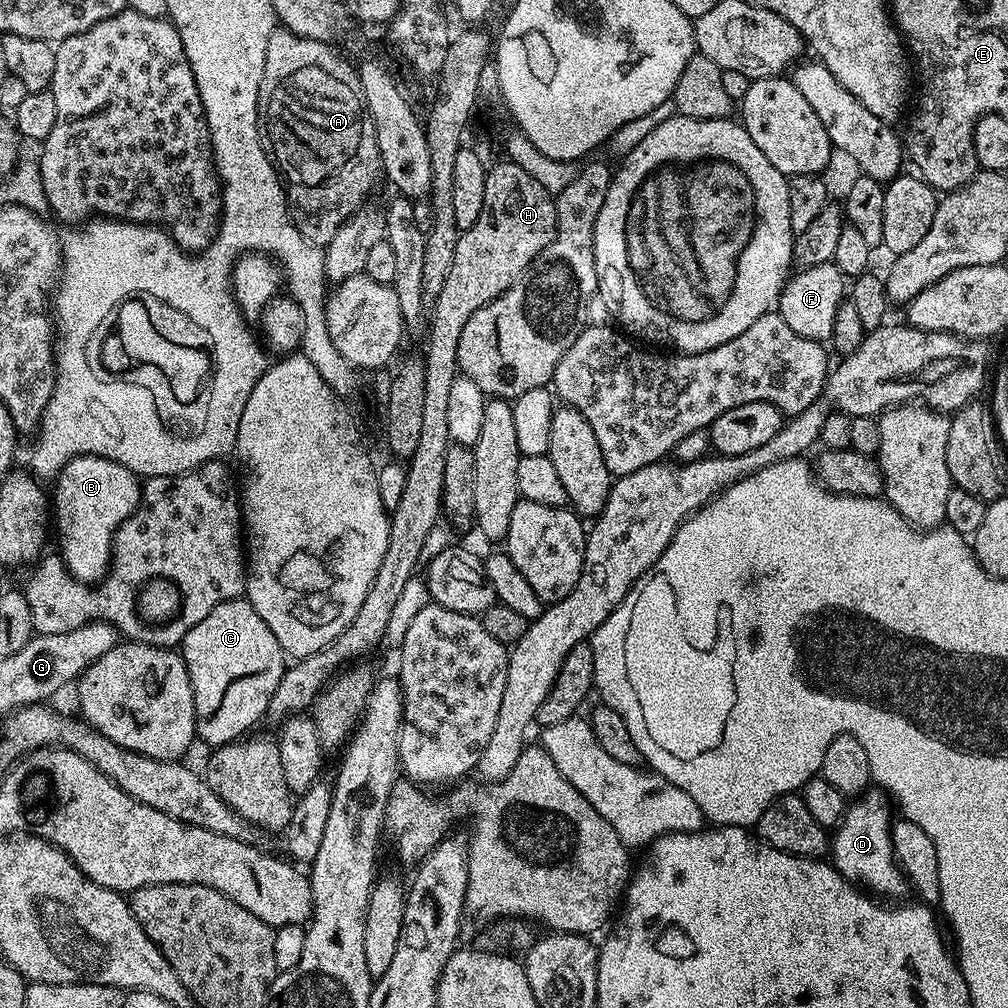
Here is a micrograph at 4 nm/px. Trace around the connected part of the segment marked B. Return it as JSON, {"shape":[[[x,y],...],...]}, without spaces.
{"shape":[[[75,456],[66,462],[54,480],[56,493],[50,496],[54,509],[54,536],[60,539],[59,555],[75,580],[99,582],[112,559],[116,527],[140,504],[141,481],[126,466],[105,456]]]}

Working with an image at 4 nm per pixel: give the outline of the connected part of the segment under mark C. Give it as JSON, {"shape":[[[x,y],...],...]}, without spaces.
{"shape":[[[247,599],[222,602],[202,618],[184,636],[182,645],[184,665],[188,668],[188,677],[192,683],[194,706],[196,707],[196,734],[201,741],[219,746],[231,744],[251,733],[260,719],[265,719],[270,698],[274,690],[278,690],[278,682],[282,682],[282,674],[286,667],[286,653],[274,638],[274,633],[262,618],[258,618],[258,610],[248,603]]]}

